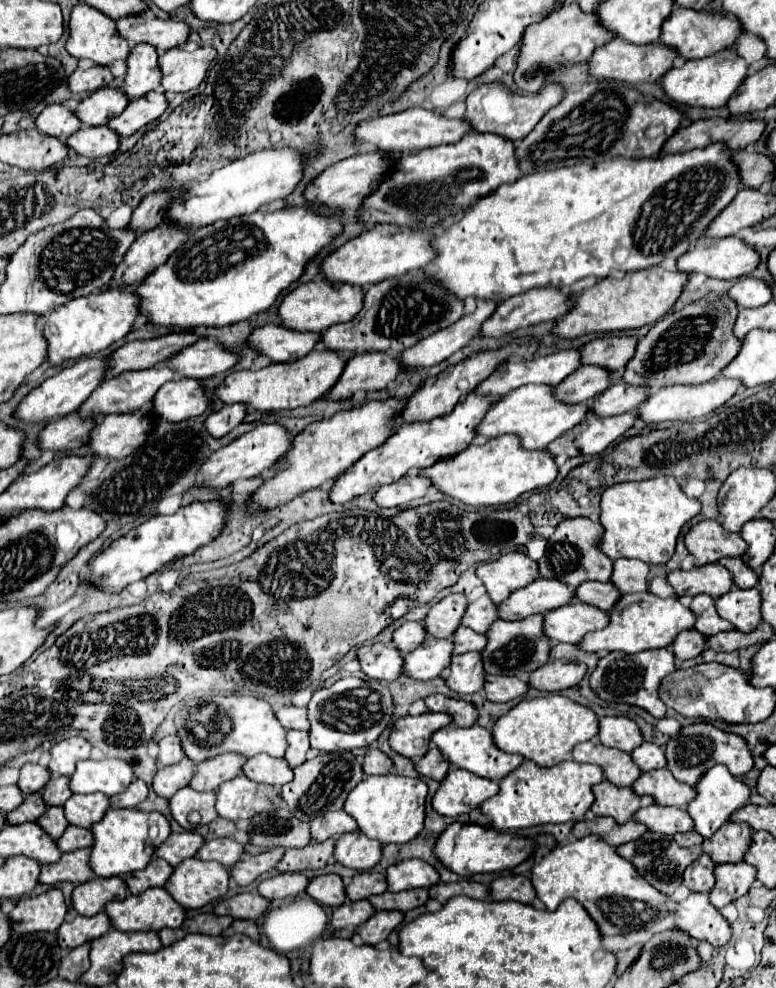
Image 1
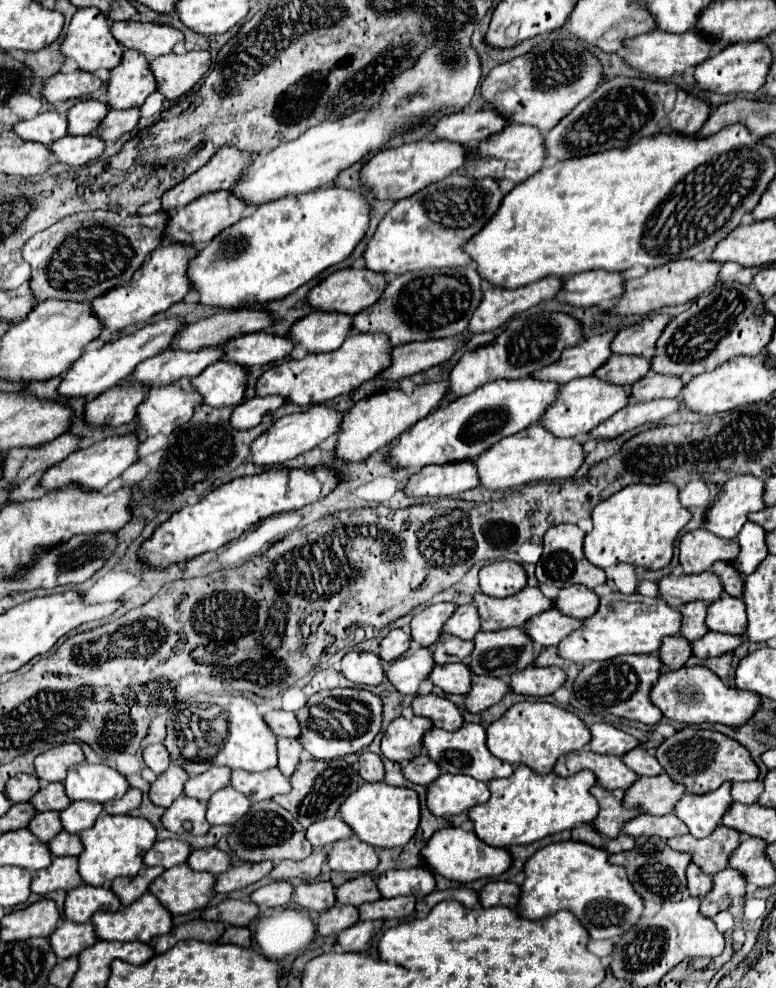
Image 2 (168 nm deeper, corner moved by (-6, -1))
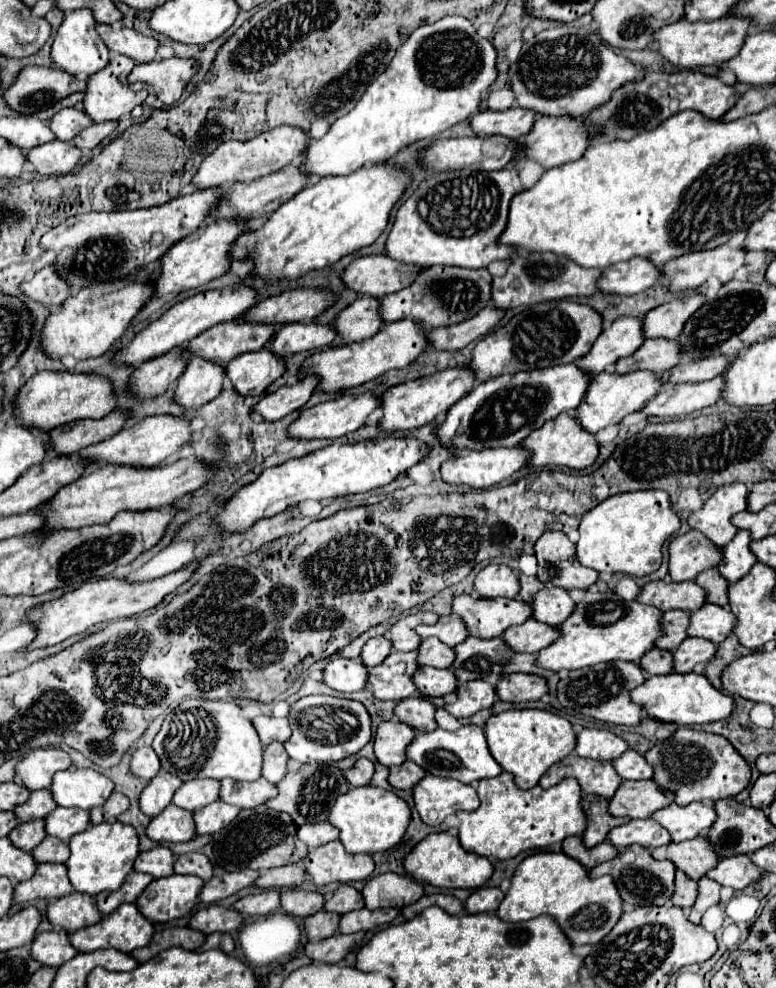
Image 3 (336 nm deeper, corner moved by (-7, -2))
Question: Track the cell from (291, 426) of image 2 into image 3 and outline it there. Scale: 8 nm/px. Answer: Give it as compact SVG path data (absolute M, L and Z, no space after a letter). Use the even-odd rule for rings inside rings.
M364 391L360 395L342 395L340 399L332 399L316 407L304 409L300 419L296 419L288 431L294 439L336 439L360 429L366 423L368 415L378 407L380 407L380 395L374 391Z

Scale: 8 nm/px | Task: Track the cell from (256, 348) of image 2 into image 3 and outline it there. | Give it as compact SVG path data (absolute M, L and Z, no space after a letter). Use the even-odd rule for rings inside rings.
M288 323L282 325L282 329L278 329L278 333L266 343L266 347L280 357L288 357L298 351L310 351L332 345L334 337L336 333L332 325Z

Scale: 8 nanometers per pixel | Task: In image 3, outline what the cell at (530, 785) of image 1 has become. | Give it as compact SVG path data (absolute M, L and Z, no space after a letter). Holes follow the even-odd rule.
M502 771L498 777L478 781L478 797L480 807L476 811L460 811L456 817L460 819L458 839L468 853L476 853L480 857L506 861L516 857L528 849L544 849L554 843L562 843L566 837L582 835L586 827L586 817L582 815L582 791L578 781L564 779L550 789L542 789L540 785L522 791L514 785L510 773Z

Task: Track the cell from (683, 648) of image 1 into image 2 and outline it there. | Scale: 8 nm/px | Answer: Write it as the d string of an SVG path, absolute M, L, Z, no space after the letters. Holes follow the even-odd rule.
M681 634L667 636L661 644L661 662L671 668L681 668L691 658L691 642L685 640Z

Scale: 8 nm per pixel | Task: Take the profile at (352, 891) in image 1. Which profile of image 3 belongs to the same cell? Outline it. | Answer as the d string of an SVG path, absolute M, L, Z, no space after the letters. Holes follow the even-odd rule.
M340 885L334 891L332 899L324 903L324 909L326 911L334 911L338 915L350 913L350 911L356 911L356 909L362 909L362 907L364 907L364 899L362 899L360 891L356 891L350 885Z

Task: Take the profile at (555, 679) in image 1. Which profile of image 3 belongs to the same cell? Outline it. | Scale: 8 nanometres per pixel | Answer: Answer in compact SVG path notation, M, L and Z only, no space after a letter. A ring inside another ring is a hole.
M510 673L504 675L496 685L496 695L500 701L520 703L520 701L538 701L548 693L548 685L538 675Z

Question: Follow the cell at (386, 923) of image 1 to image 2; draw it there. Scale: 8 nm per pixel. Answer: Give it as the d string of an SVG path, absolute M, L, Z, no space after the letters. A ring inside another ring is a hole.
M363 920L357 922L355 926L347 928L337 936L337 942L347 950L347 952L365 952L369 948L369 942L375 932L379 932L383 926L383 920Z

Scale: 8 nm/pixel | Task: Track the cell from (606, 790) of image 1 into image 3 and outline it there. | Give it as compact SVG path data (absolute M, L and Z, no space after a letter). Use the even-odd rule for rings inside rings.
M582 795L582 809L586 815L586 829L582 833L582 843L588 849L606 841L610 829L630 821L626 817L612 817L608 813L608 799L598 795Z

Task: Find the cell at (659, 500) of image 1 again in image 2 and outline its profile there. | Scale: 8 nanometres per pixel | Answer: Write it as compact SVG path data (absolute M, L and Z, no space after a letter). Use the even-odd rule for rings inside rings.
M661 482L651 486L625 486L621 492L615 492L595 506L593 530L585 536L585 558L599 568L629 562L647 570L661 570L669 566L675 538L689 520L691 512L681 506L675 484Z

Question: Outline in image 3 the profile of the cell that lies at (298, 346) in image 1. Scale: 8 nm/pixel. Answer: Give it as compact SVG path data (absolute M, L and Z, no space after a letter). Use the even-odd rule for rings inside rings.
M362 295L336 317L334 329L344 343L368 339L380 331L382 321L378 321L378 301L380 299L376 297Z

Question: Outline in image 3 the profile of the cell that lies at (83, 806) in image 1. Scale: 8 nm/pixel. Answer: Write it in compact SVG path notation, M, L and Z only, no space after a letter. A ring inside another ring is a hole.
M56 807L52 813L44 817L46 823L46 835L52 835L60 841L70 841L72 835L82 833L90 827L90 815L84 809L66 809Z

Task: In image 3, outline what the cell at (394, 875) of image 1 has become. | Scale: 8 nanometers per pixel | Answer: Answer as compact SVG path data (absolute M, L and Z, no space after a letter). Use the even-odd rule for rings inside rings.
M382 873L378 877L372 877L362 889L366 909L378 909L378 907L402 909L418 901L422 895L424 891L418 881L410 879L408 875L396 875L396 873Z

